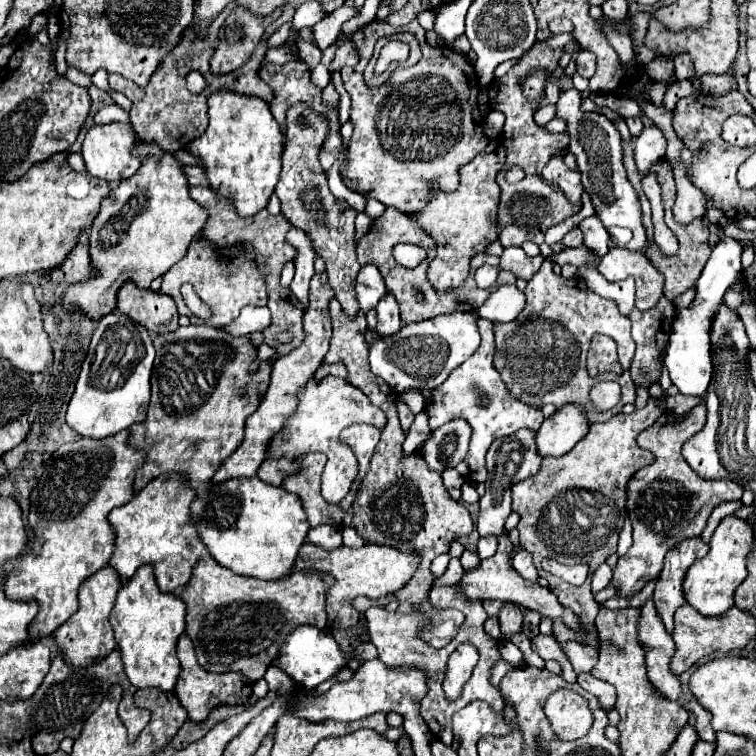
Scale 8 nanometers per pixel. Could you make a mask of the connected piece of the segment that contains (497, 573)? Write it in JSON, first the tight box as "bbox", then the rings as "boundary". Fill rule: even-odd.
{"bbox":[456,534,580,630],"boundary":[[[508,534],[498,536],[498,552],[492,558],[480,560],[480,564],[474,570],[464,570],[464,576],[460,578],[460,582],[456,584],[456,588],[460,590],[460,594],[468,600],[504,600],[504,602],[514,602],[520,606],[526,606],[530,610],[540,612],[542,616],[548,616],[552,620],[562,618],[568,626],[574,626],[580,630],[580,622],[578,618],[574,618],[574,614],[570,614],[570,610],[562,610],[560,602],[554,598],[554,594],[548,588],[538,586],[538,582],[528,582],[526,578],[522,578],[514,566],[512,566],[512,542],[508,540]]]}

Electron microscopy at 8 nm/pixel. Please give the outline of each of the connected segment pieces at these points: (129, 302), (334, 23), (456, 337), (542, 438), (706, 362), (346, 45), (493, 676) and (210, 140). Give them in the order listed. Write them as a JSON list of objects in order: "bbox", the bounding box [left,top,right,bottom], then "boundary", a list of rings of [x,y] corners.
[{"bbox":[118,282,178,334],"boundary":[[[124,282],[118,290],[118,312],[130,316],[146,330],[154,334],[166,334],[178,328],[178,308],[174,298],[168,298],[164,292],[152,292],[150,288],[142,290],[134,282]]]},{"bbox":[312,6,358,50],"boundary":[[[340,6],[340,8],[336,8],[326,20],[318,22],[316,26],[312,26],[316,46],[322,48],[322,50],[326,50],[326,48],[336,40],[342,22],[346,22],[346,20],[350,20],[350,18],[354,18],[354,16],[357,15],[358,7],[352,6],[352,8],[348,8],[348,6]]]},{"bbox":[370,312,480,392],"boundary":[[[454,312],[434,316],[430,320],[412,322],[402,326],[392,336],[376,338],[370,344],[370,370],[382,378],[394,392],[402,392],[404,388],[436,388],[440,386],[448,374],[460,366],[466,358],[470,358],[480,346],[478,332],[478,316],[472,312]]]},{"bbox":[536,406,588,458],"boundary":[[[564,406],[542,422],[536,432],[536,450],[542,458],[558,458],[574,448],[586,430],[588,422],[582,410],[578,410],[578,406]]]},{"bbox":[664,238,744,396],"boundary":[[[722,238],[718,246],[712,250],[710,260],[706,262],[700,278],[698,278],[698,292],[694,302],[676,312],[672,334],[668,342],[668,352],[664,356],[664,364],[670,372],[672,384],[686,396],[702,396],[710,384],[712,378],[712,358],[710,358],[710,322],[714,316],[714,310],[722,302],[724,292],[734,284],[740,268],[740,256],[744,252],[744,242],[736,238]]]},{"bbox":[330,38,358,72],"boundary":[[[338,38],[336,44],[338,44],[338,50],[336,50],[334,62],[330,64],[330,72],[340,70],[342,66],[352,66],[352,64],[358,62],[358,52],[354,50],[354,44],[352,44],[352,42],[342,42],[342,40]]]},{"bbox":[490,658,526,690],"boundary":[[[500,658],[500,660],[492,666],[492,670],[490,670],[490,684],[492,684],[496,690],[500,690],[500,680],[506,676],[506,672],[516,670],[516,668],[526,668],[526,662],[522,660],[520,664],[508,664],[504,658]]]},{"bbox":[186,88,284,216],"boundary":[[[228,88],[208,96],[208,118],[210,124],[202,138],[190,142],[186,150],[204,160],[210,186],[222,196],[232,198],[238,214],[254,216],[268,204],[280,178],[284,152],[284,134],[280,124],[274,120],[264,98],[246,96]]]}]

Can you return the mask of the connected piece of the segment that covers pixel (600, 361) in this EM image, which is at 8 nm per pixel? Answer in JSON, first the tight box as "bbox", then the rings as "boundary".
{"bbox":[588,336,622,378],"boundary":[[[594,336],[588,350],[588,374],[596,378],[602,372],[622,372],[616,356],[616,342],[608,336]]]}

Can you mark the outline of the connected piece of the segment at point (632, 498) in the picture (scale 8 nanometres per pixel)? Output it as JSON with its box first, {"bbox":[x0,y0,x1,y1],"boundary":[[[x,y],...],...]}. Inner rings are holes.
{"bbox":[614,404,742,596],"boundary":[[[704,404],[694,406],[690,412],[678,416],[664,412],[650,428],[638,436],[638,446],[650,450],[656,460],[650,466],[640,468],[626,490],[626,510],[632,522],[632,548],[618,558],[614,568],[614,584],[620,588],[620,596],[634,596],[644,584],[658,578],[664,566],[664,556],[678,542],[696,538],[706,528],[712,510],[726,500],[738,500],[742,496],[742,484],[732,480],[704,480],[700,478],[682,456],[682,446],[702,428],[700,416],[706,416]]]}

